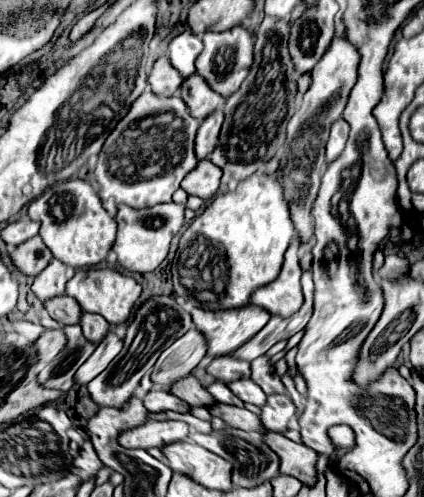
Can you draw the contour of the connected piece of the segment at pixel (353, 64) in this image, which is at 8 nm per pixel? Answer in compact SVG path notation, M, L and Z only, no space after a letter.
M346 34L334 36L326 54L312 70L312 84L310 84L308 92L304 94L304 102L302 102L300 110L292 116L292 120L288 124L286 148L284 148L284 154L280 160L280 170L276 172L276 176L278 176L278 182L284 186L286 200L290 200L294 228L302 236L304 244L310 240L310 234L312 234L310 208L318 194L320 170L326 164L324 150L326 150L326 142L330 136L330 128L344 112L348 94L358 80L358 64L360 64L360 52L346 38Z

